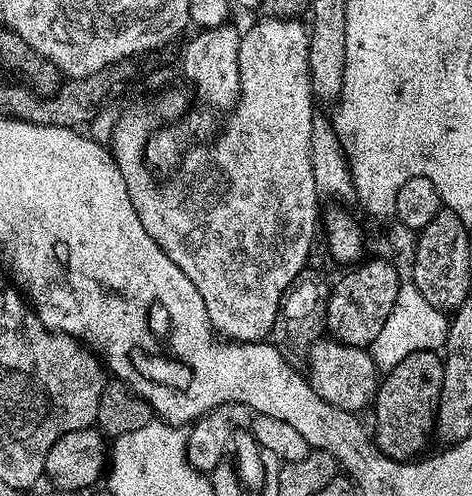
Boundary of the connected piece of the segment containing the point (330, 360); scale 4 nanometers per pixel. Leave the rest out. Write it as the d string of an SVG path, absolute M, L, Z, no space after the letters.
M319 339L307 347L308 382L326 399L326 403L334 403L334 407L342 407L346 411L359 414L376 400L376 390L382 380L378 366L371 352L359 345L343 345L340 341Z

